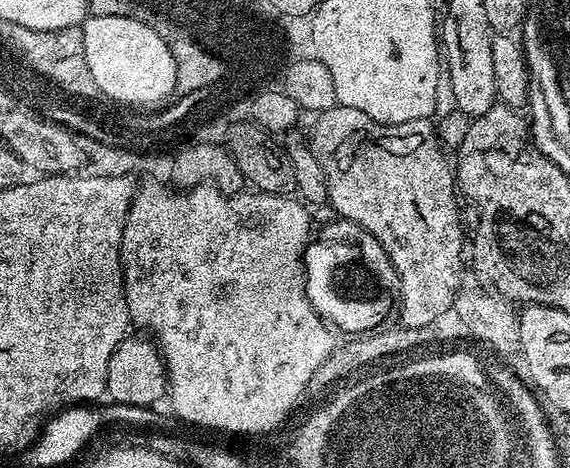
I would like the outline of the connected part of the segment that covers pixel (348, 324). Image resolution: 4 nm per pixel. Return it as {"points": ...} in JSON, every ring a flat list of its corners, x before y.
{"points":[[323,239,310,241,305,248,305,292,313,309,321,315,322,319,332,323,334,327,346,335,364,335,380,329,389,314,388,295,382,294,372,301,342,299,334,292,332,283,334,276,340,268,356,261,356,247,343,242,327,242]]}

